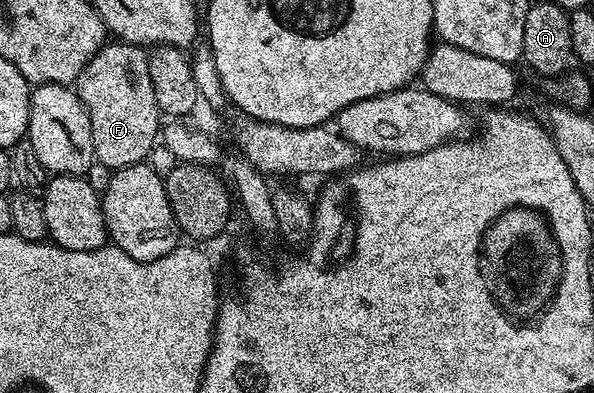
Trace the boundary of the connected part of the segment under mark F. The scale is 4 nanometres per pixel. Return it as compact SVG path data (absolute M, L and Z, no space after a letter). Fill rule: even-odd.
M118 40L106 43L80 72L75 81L75 91L91 120L91 142L96 163L116 170L142 163L148 157L161 130L161 111L144 47Z

